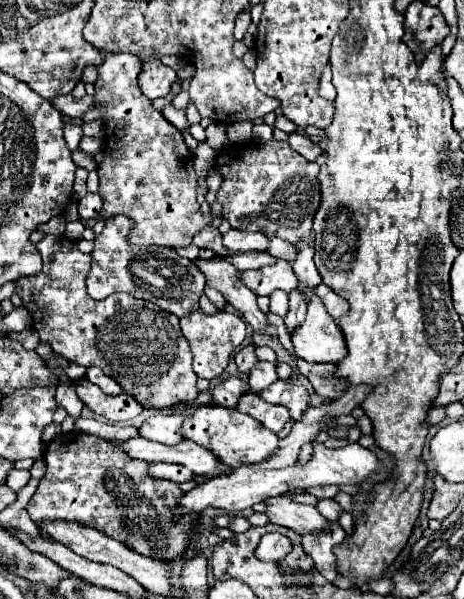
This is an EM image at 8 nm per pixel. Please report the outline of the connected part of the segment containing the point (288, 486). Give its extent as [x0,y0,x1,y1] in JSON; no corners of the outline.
[173,443,379,517]

